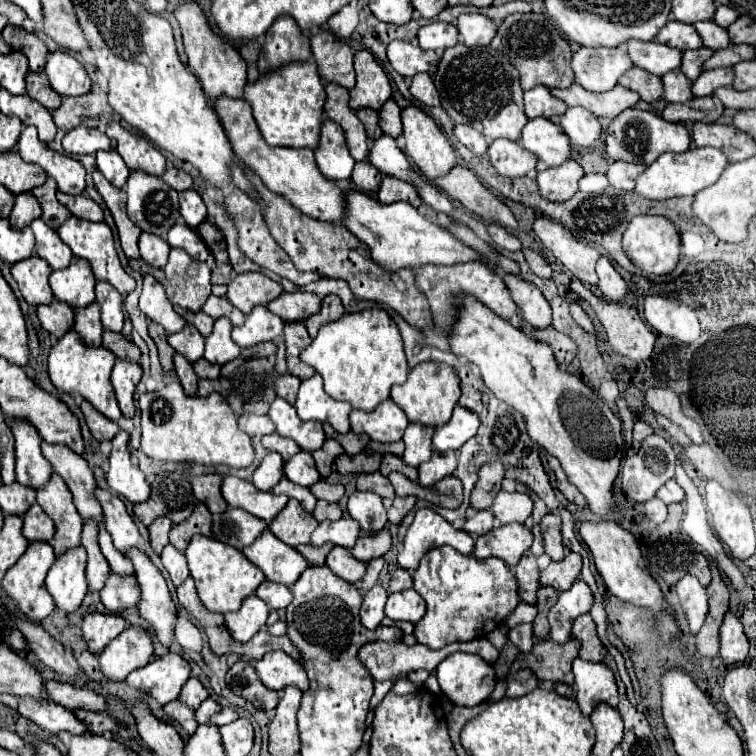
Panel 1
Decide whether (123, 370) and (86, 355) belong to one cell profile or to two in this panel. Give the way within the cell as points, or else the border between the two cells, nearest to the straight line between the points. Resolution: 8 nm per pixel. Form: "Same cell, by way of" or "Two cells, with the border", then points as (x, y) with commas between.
Two cells, with the border (117, 359), (111, 373), (111, 383), (114, 387), (116, 400), (118, 401), (121, 413), (123, 415)

